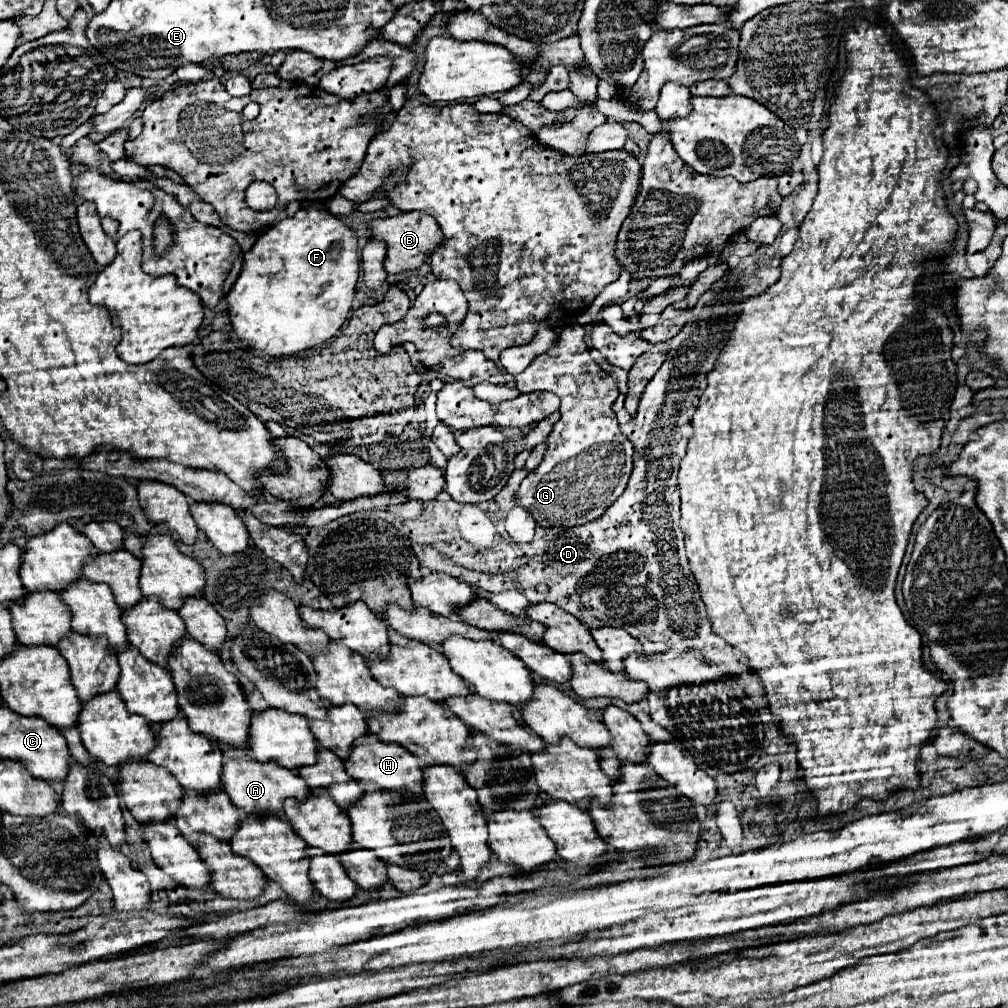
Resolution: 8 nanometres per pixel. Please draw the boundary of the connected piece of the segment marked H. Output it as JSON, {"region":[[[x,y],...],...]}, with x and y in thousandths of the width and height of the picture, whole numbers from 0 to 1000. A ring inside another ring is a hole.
{"region":[[[364,730],[352,736],[346,754],[342,754],[342,764],[348,772],[354,770],[360,778],[374,778],[382,786],[420,788],[420,782],[422,782],[420,764],[416,762],[414,752],[410,752],[410,748],[406,748],[400,740],[382,738],[374,730]]]}

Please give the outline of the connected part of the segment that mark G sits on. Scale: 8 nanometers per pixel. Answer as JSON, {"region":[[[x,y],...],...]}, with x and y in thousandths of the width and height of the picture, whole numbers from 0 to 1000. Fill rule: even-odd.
{"region":[[[563,323],[543,349],[531,353],[531,357],[517,371],[511,373],[511,379],[517,391],[545,388],[555,389],[557,395],[557,417],[549,423],[547,431],[541,437],[543,446],[537,460],[523,470],[523,474],[517,478],[515,486],[511,488],[513,502],[523,506],[529,512],[529,516],[539,524],[553,524],[553,522],[566,524],[596,514],[596,510],[600,510],[600,506],[604,504],[604,498],[608,498],[614,490],[618,490],[622,476],[626,472],[628,448],[630,448],[626,438],[614,427],[612,413],[606,407],[614,391],[612,377],[586,357],[582,341],[578,337],[578,325]]]}

